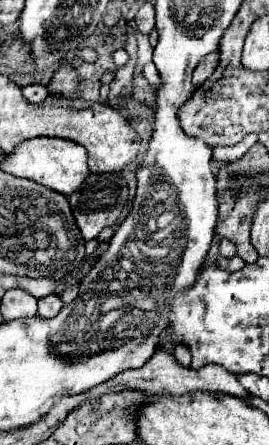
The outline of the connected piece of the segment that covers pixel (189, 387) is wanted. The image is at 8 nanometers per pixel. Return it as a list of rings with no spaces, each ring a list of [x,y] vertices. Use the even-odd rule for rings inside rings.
[[[157,351],[155,357],[151,357],[151,361],[147,361],[147,365],[143,365],[143,369],[131,369],[127,373],[119,373],[119,377],[107,381],[107,385],[99,385],[99,389],[91,391],[91,393],[83,393],[83,397],[101,397],[103,393],[113,393],[119,389],[143,389],[151,395],[187,395],[187,393],[195,393],[195,391],[207,391],[207,393],[227,393],[233,397],[241,397],[241,399],[249,399],[251,393],[247,393],[237,377],[233,373],[227,373],[223,367],[219,365],[205,365],[203,369],[191,369],[191,367],[181,367],[169,353],[165,351]]]

